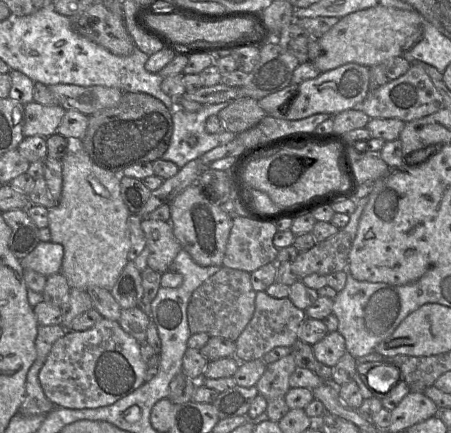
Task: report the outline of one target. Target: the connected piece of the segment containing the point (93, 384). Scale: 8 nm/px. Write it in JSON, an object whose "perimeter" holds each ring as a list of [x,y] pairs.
{"perimeter":[[[101,319],[85,331],[67,331],[52,346],[39,381],[45,396],[56,406],[67,409],[99,408],[115,403],[145,383],[146,362],[141,356],[141,344],[120,326],[118,321]]]}

